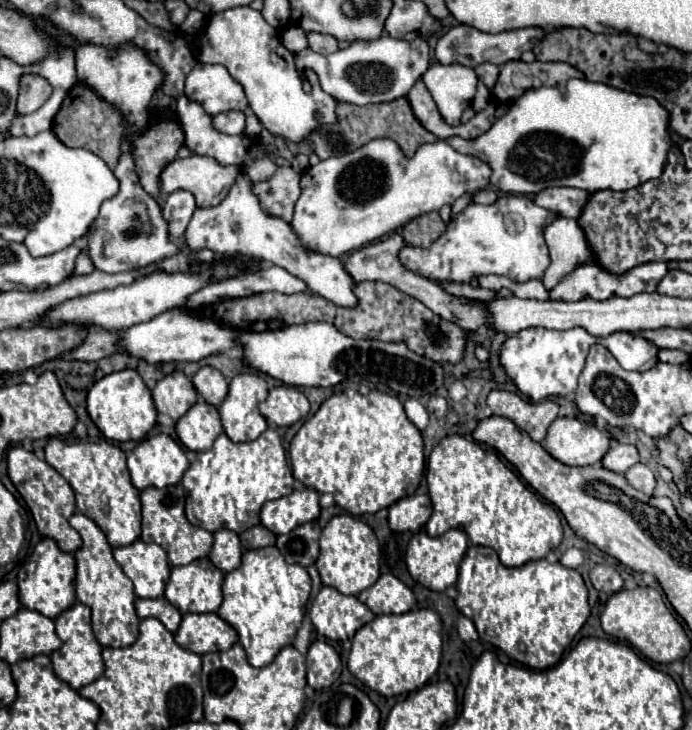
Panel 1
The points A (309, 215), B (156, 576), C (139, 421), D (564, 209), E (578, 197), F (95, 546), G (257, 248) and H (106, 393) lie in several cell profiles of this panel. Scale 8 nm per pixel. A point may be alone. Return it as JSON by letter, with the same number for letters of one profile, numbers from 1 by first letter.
{"A":1,"B":2,"C":3,"D":4,"E":4,"F":5,"G":6,"H":3}

